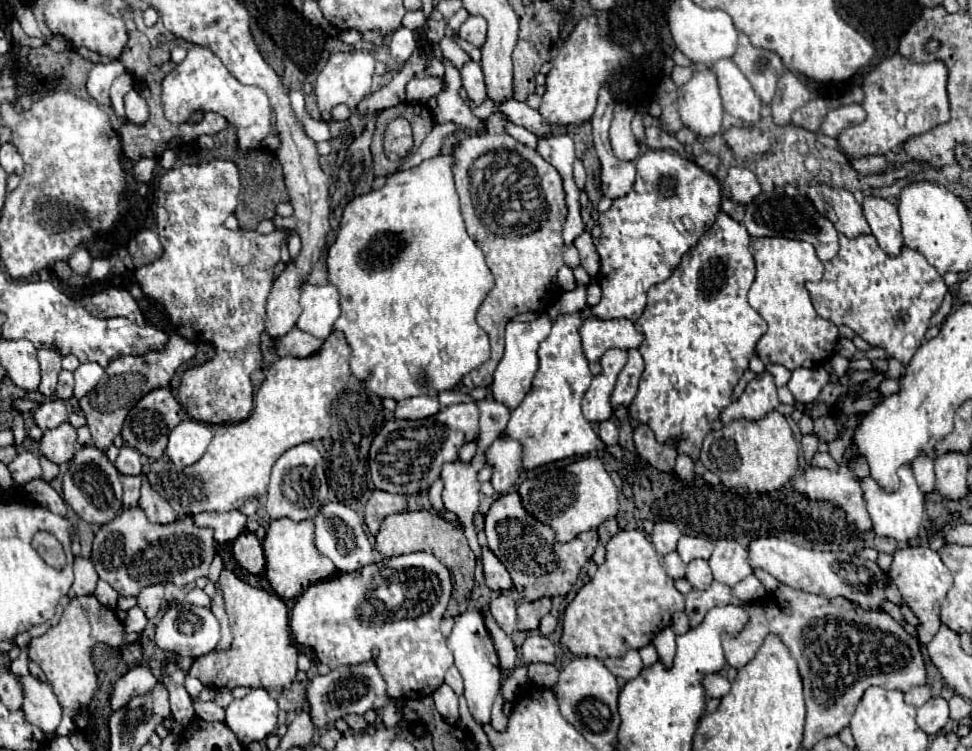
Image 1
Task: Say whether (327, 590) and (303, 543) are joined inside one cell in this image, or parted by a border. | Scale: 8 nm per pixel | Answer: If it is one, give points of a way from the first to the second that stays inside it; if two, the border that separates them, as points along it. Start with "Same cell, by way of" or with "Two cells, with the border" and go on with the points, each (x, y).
Two cells, with the border (294, 601), (305, 590), (307, 590), (309, 586), (312, 586), (317, 582), (323, 582), (323, 580), (328, 580), (329, 578), (336, 576), (338, 573)

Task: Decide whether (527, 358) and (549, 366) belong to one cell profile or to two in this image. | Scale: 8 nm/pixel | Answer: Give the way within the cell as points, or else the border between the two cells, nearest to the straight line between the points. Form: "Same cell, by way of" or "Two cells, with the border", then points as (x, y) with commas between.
Two cells, with the border (511, 411), (515, 410), (532, 390), (533, 378), (539, 369), (538, 349), (541, 342), (549, 336), (552, 321)

